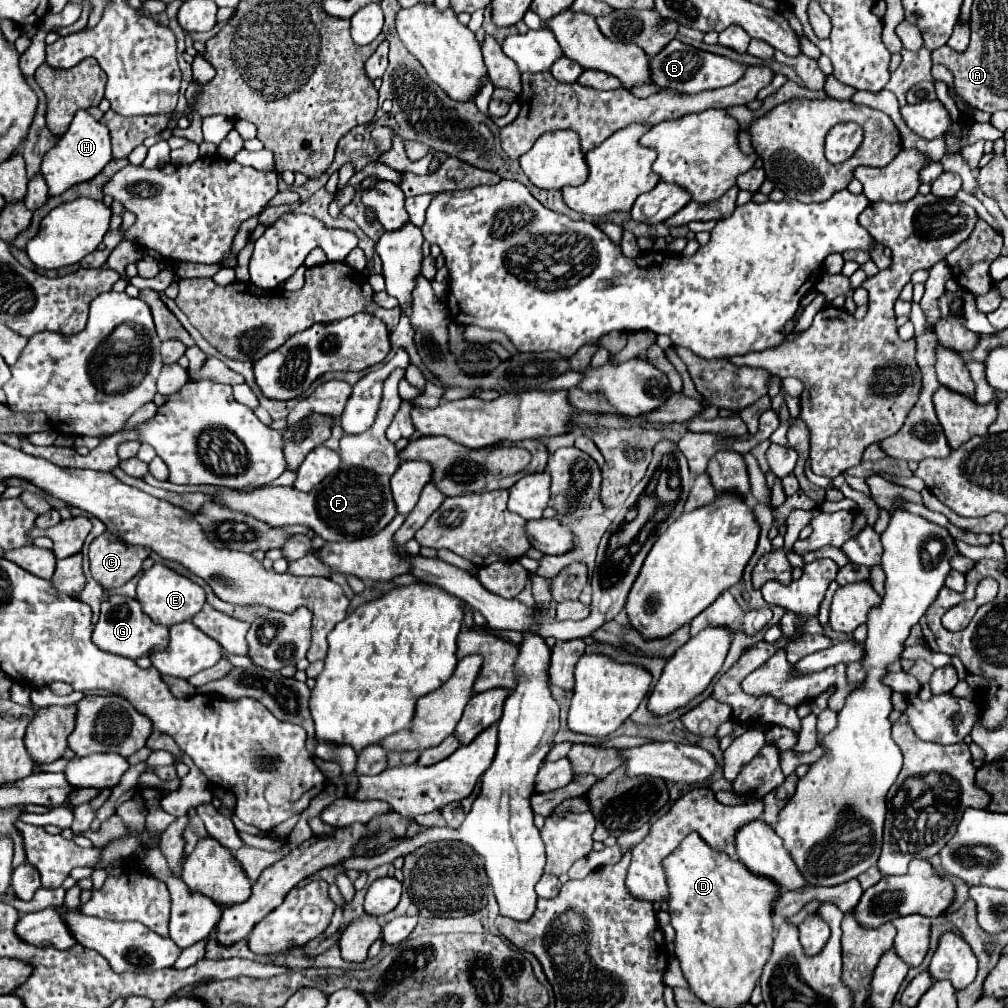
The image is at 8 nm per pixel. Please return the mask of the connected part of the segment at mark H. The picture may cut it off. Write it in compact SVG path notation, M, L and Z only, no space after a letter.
M78 111L70 129L56 141L54 149L50 149L42 159L42 175L48 183L50 195L62 195L72 185L82 181L90 181L96 177L106 163L112 161L112 147L110 147L110 133L108 127L96 121L88 111Z

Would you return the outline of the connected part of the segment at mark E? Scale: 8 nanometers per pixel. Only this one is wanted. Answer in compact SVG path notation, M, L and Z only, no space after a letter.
M154 563L148 571L142 573L138 589L136 589L136 599L142 603L144 613L154 619L160 625L176 625L182 621L190 621L192 615L196 615L202 605L206 603L206 595L204 589L200 585L196 585L194 581L190 581L188 577L172 571L170 567L162 565L162 563Z

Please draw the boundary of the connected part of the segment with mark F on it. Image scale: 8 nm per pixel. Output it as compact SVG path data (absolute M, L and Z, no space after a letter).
M404 369L394 371L382 389L382 401L374 425L364 435L344 435L340 439L338 455L342 459L336 473L328 475L316 489L302 493L292 487L262 487L250 493L238 493L234 489L218 487L212 499L224 499L228 509L244 511L272 527L306 525L324 541L354 541L382 531L394 517L396 505L390 491L390 477L400 467L398 451L386 439L386 429L392 423L402 399L398 397L398 383L404 379Z

